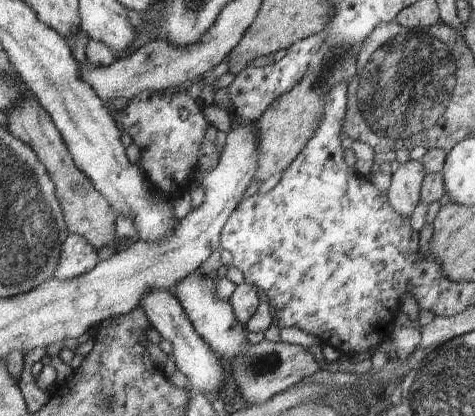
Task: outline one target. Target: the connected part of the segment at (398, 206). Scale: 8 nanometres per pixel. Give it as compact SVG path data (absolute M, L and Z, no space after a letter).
M408 159L394 165L385 197L394 212L401 217L410 218L412 210L419 202L419 190L424 175L420 161Z

